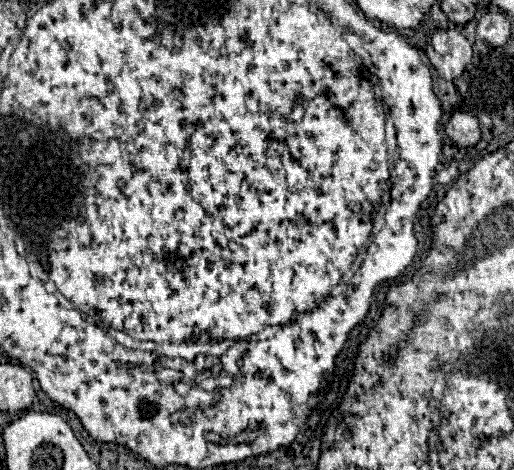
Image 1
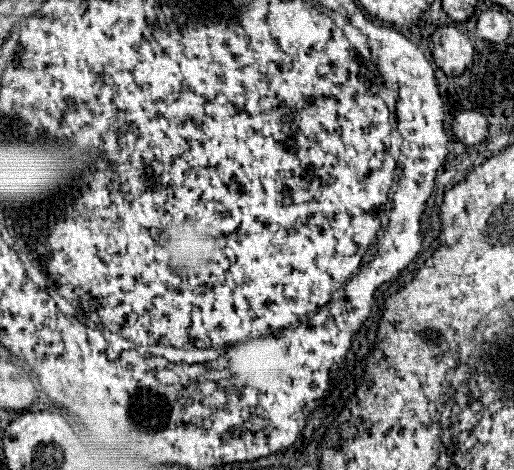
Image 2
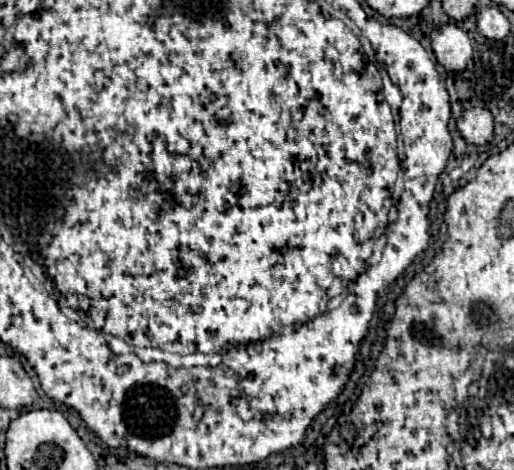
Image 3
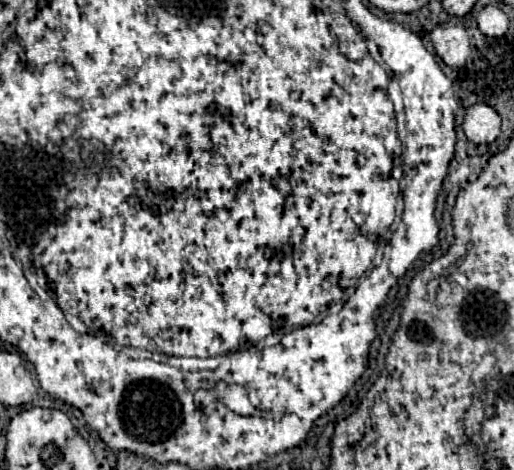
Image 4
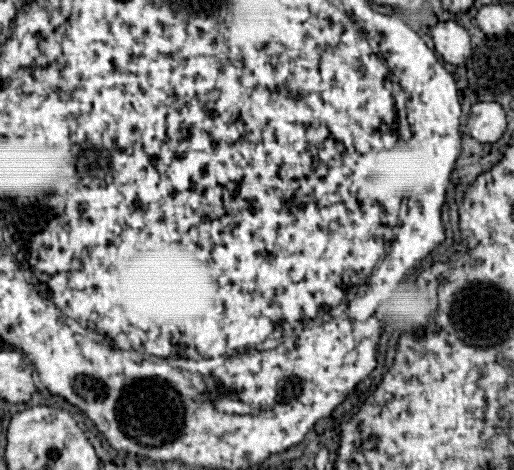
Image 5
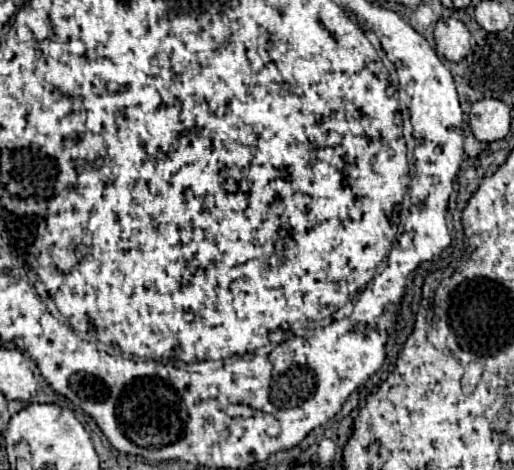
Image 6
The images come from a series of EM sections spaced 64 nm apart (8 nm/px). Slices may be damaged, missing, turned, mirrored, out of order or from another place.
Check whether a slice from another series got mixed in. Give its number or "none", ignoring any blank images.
none

